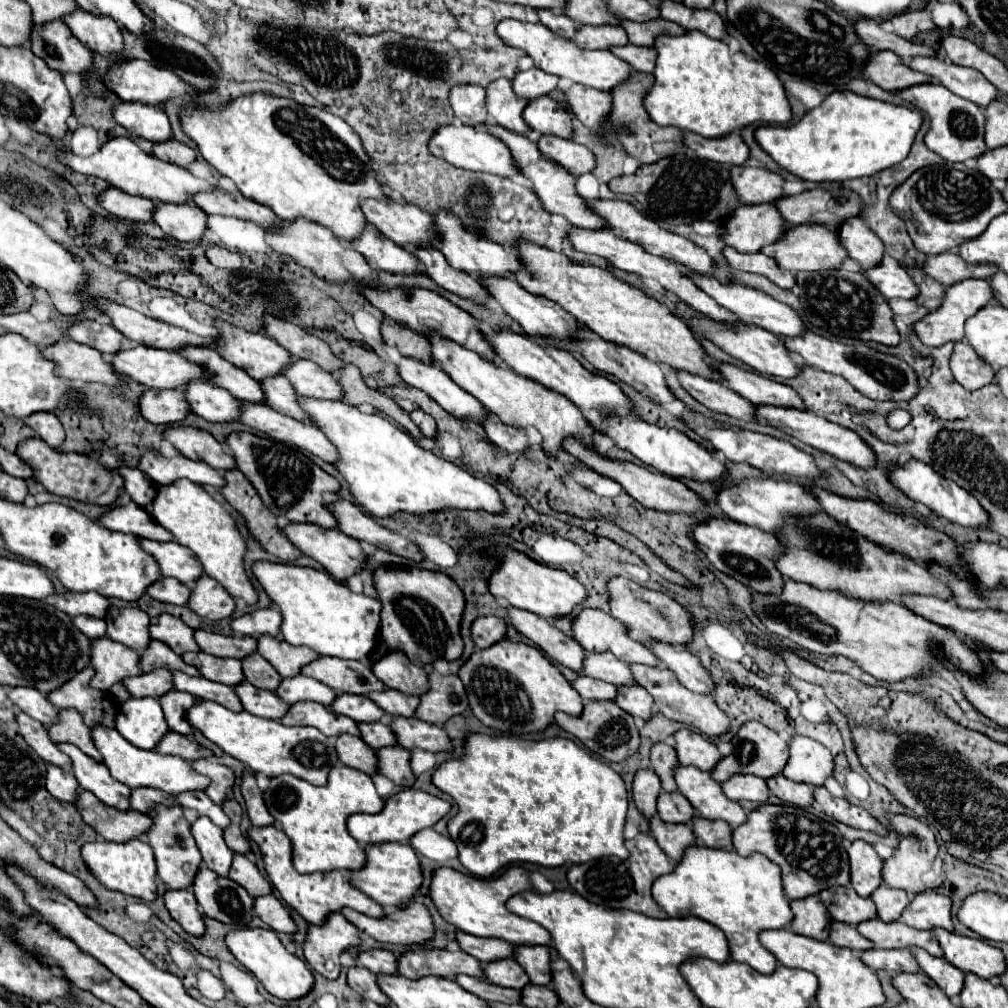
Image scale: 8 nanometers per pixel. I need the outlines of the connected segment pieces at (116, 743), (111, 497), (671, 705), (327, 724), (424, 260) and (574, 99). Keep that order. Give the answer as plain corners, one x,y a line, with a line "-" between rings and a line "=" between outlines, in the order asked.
97,726
97,728
91,728
91,736
93,736
97,750
103,754
103,762
109,768
111,776
115,780
123,782
125,786
129,786
131,790
135,790
135,788
157,788
157,790
163,790
167,794
177,796
181,792
193,792
193,790
201,792
209,784
209,780
205,776
197,774
191,768
191,764
187,764
179,756
163,756
159,752
139,750
131,742
127,742
123,736
119,736
117,730
=
29,438
19,442
17,456
29,464
35,472
35,480
45,486
47,492
87,504
97,504
97,506
111,506
123,492
123,478
119,476
117,470
107,470
103,464
97,464
97,460
91,460
89,456
79,456
75,452
63,454
47,446
41,438
=
631,664
631,672
633,672
637,684
641,684
653,696
657,712
661,712
663,716
667,716
667,718
671,718
675,722
693,724
701,734
705,734
709,738
727,734
731,730
729,716
715,704
713,696
695,694
695,692
683,688
683,684
679,684
679,680
675,680
675,674
671,670
667,670
667,668
651,668
651,666
643,666
643,664
=
301,702
293,704
291,710
281,718
281,724
285,726
315,726
325,736
339,736
339,734
355,734
359,736
357,722
335,714
329,708
315,704
315,702
=
409,248
417,260
423,264
423,274
427,274
437,286
463,296
463,298
485,298
489,292
485,286
475,278
467,276
467,272
459,272
447,264
445,256
435,248
=
573,84
565,90
565,100
569,110
591,130
597,130
599,124
607,118
607,112
611,112
611,94
585,88
581,84

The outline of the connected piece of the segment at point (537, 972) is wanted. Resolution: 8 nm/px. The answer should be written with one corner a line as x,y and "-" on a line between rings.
545,946
517,948
515,960
525,968
531,978
531,984
549,986
551,984
551,956

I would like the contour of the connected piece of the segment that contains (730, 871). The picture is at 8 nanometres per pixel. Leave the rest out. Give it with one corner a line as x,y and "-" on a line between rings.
705,846
687,848
675,872
655,880
653,898
671,918
695,916
723,930
735,962
747,964
759,974
775,972
777,958
763,948
759,932
789,926
793,912
789,908
789,898
783,892
781,868
763,854
743,858
737,852
713,850

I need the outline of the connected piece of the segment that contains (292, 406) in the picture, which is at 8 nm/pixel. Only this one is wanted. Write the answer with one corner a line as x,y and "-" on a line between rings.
271,376
271,378
263,380
261,386
267,396
267,404
273,410
287,414
299,422
313,424
311,416
307,416
307,412
303,412
303,408
299,408
299,394
295,392
293,384
285,376

